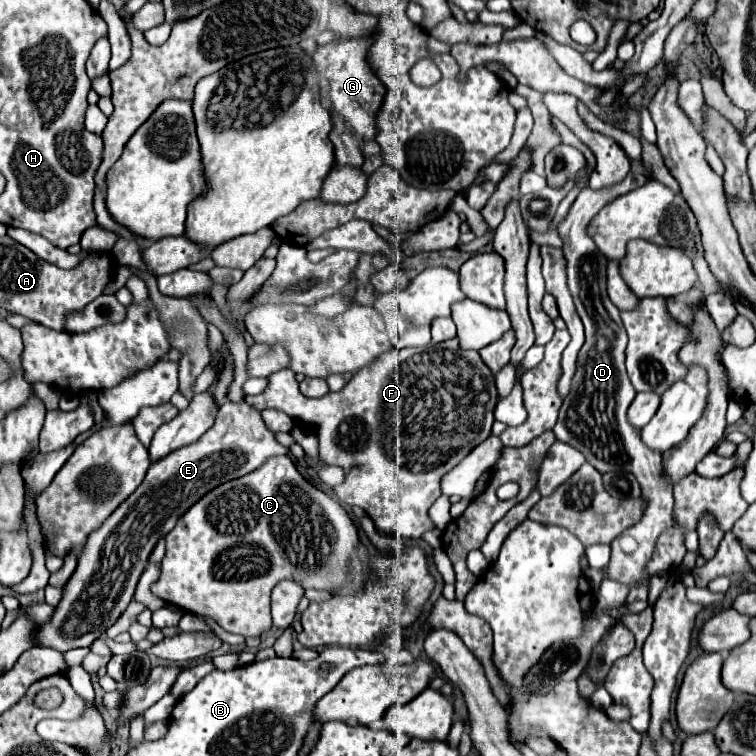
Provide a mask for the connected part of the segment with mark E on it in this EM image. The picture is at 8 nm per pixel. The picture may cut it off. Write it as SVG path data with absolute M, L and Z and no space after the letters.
M226 401L220 405L216 423L196 443L180 447L154 461L142 485L124 503L120 503L96 531L88 535L78 557L78 567L62 587L62 599L54 607L52 619L34 631L36 643L56 651L90 647L94 639L116 623L132 601L148 555L158 539L172 531L176 517L180 517L210 489L256 471L262 463L276 455L288 455L288 447L276 443L274 433L266 429L260 411L248 407L248 403Z

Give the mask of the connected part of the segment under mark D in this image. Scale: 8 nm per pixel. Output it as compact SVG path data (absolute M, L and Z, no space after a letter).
M628 173L624 181L604 187L600 191L590 191L590 187L582 189L574 205L570 207L568 217L560 223L558 231L564 239L564 257L568 261L568 287L574 297L574 305L578 309L578 315L586 327L586 343L582 345L578 353L578 363L576 363L576 373L572 377L572 387L568 395L562 401L560 407L560 417L556 427L552 429L556 439L562 443L572 445L578 449L590 465L594 465L600 473L616 471L616 465L620 469L630 471L642 489L644 497L644 513L640 523L630 527L628 531L622 531L614 541L612 541L612 559L606 569L606 575L632 585L628 603L632 601L646 601L648 599L648 579L650 575L646 573L646 563L656 547L656 537L666 529L674 526L672 519L672 507L674 507L674 497L672 497L672 485L664 477L664 467L662 467L662 455L648 451L644 443L640 443L640 431L634 429L628 419L626 411L636 395L624 367L624 349L628 343L626 329L620 319L620 311L616 305L610 303L606 295L606 267L608 259L598 251L594 241L586 235L586 225L590 223L592 217L598 215L598 211L614 201L616 197L638 189L640 185L646 183L646 177L642 173Z

